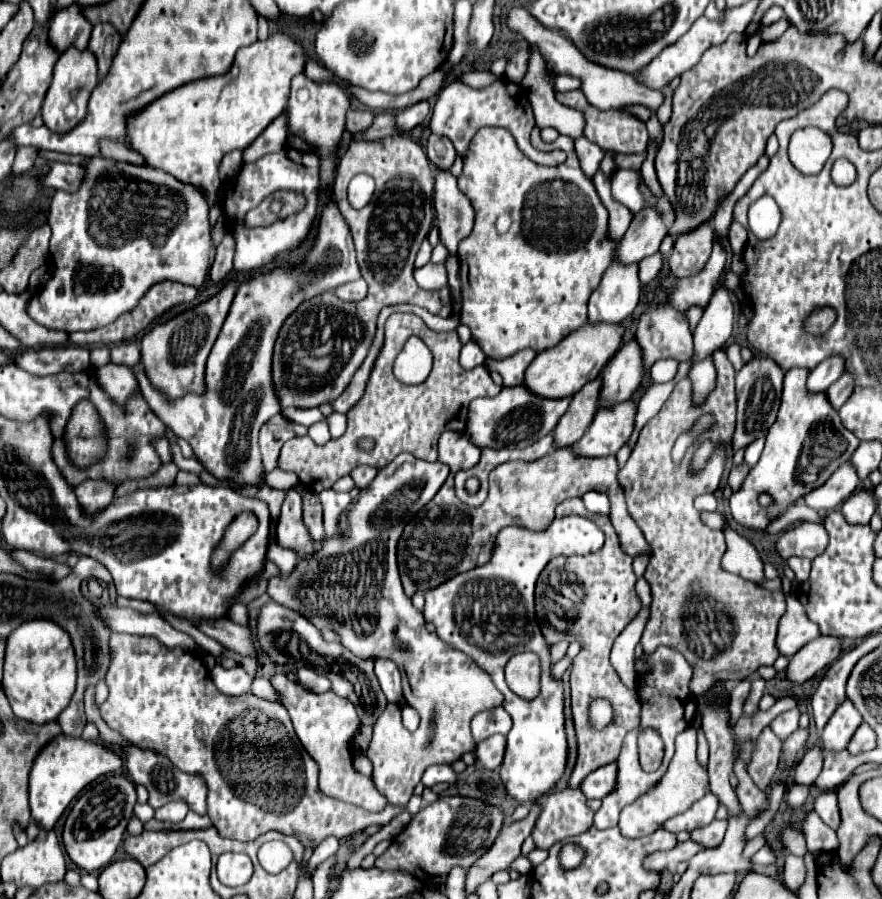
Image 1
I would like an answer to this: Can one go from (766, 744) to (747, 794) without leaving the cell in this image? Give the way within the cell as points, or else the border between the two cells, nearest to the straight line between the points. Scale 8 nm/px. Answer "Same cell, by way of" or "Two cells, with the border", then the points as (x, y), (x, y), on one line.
Two cells, with the border (754, 743), (746, 770), (760, 790), (768, 791)

